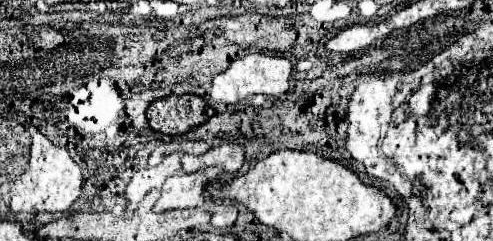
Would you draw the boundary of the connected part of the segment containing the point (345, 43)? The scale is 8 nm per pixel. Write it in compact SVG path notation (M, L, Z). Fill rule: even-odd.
M351 26L351 28L345 28L341 30L335 38L331 38L325 48L329 52L341 52L341 54L349 54L349 52L355 52L359 50L359 40L369 40L369 34L365 34L365 28L363 26Z

